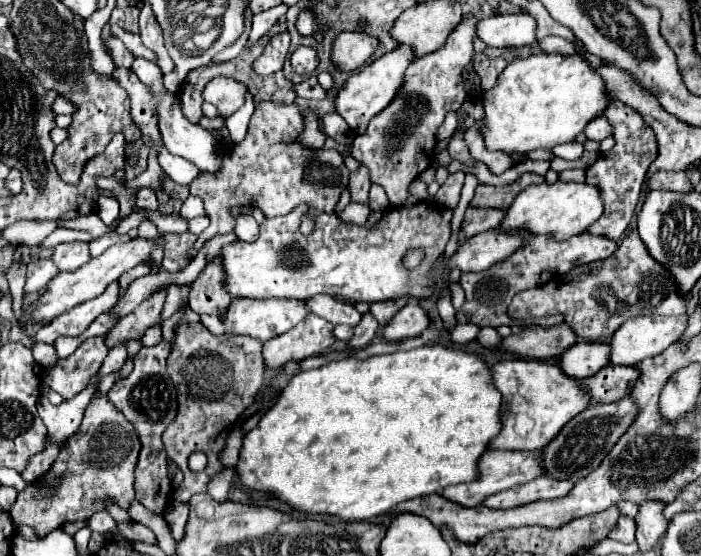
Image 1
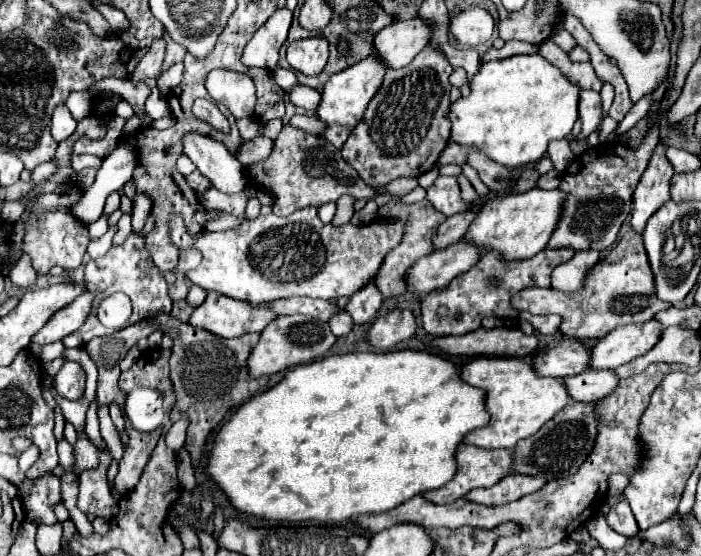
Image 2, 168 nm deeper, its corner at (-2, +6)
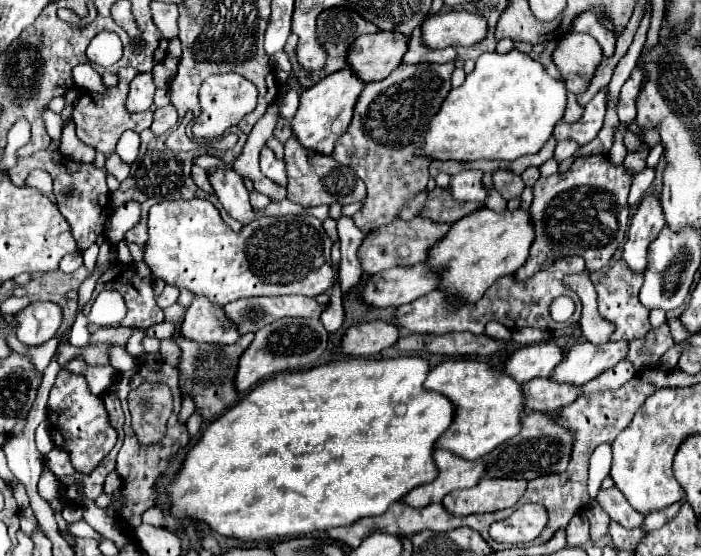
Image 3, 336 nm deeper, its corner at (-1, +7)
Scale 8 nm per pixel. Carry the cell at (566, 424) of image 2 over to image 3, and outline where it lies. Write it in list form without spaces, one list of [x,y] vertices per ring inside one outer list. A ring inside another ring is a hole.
[[[539,411],[523,413],[523,429],[519,431],[519,435],[495,447],[495,451],[483,457],[485,475],[531,481],[531,479],[537,479],[549,473],[561,473],[567,469],[567,463],[571,457],[571,443],[573,443],[573,433],[559,427],[553,421],[553,413],[539,413]]]

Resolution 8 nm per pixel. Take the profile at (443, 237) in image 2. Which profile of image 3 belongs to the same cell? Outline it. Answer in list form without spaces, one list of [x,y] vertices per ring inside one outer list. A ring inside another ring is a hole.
[[[421,215],[411,219],[411,221],[395,219],[387,227],[379,227],[379,229],[367,233],[367,237],[363,239],[363,243],[357,251],[357,257],[361,259],[361,269],[363,269],[365,275],[375,275],[383,269],[411,267],[415,263],[423,263],[427,259],[429,247],[435,241],[439,241],[447,231],[449,231],[447,223],[437,223],[437,221],[431,221],[431,219],[423,219]]]

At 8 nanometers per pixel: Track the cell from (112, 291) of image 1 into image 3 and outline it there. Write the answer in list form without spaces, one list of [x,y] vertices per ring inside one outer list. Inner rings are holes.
[[[33,301],[17,313],[3,315],[3,319],[15,327],[17,339],[25,345],[41,345],[55,337],[57,327],[61,325],[61,317],[61,307],[43,301]]]

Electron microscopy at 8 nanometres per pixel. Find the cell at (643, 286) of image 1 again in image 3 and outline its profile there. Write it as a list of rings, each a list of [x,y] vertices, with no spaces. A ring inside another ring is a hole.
[[[623,259],[615,261],[613,267],[605,273],[605,277],[597,283],[597,303],[599,303],[599,315],[615,325],[615,331],[611,333],[613,341],[631,341],[641,339],[651,329],[649,325],[649,311],[639,301],[639,289],[643,283],[643,275],[631,273],[627,263]]]

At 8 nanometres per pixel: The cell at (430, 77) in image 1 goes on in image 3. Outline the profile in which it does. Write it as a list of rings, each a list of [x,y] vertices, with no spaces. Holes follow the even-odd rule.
[[[419,63],[401,65],[383,81],[367,83],[357,99],[355,115],[349,129],[337,139],[331,153],[341,165],[351,167],[367,185],[363,207],[353,215],[355,225],[363,231],[375,231],[399,217],[399,211],[419,193],[425,191],[429,179],[427,157],[415,157],[415,149],[423,145],[429,121],[439,111],[451,89],[453,63]]]

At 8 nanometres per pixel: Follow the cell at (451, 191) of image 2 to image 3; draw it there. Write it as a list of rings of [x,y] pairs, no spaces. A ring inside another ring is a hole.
[[[465,169],[451,177],[451,193],[459,201],[485,201],[487,199],[487,187],[483,183],[483,171],[477,169]]]

